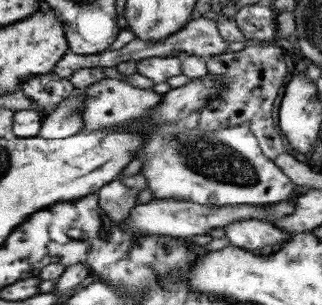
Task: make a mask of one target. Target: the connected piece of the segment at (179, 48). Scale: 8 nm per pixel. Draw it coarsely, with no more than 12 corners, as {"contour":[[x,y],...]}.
{"contour":[[210,18],[190,24],[164,42],[134,40],[118,52],[68,54],[56,74],[110,68],[160,56],[220,56],[228,40]]}

